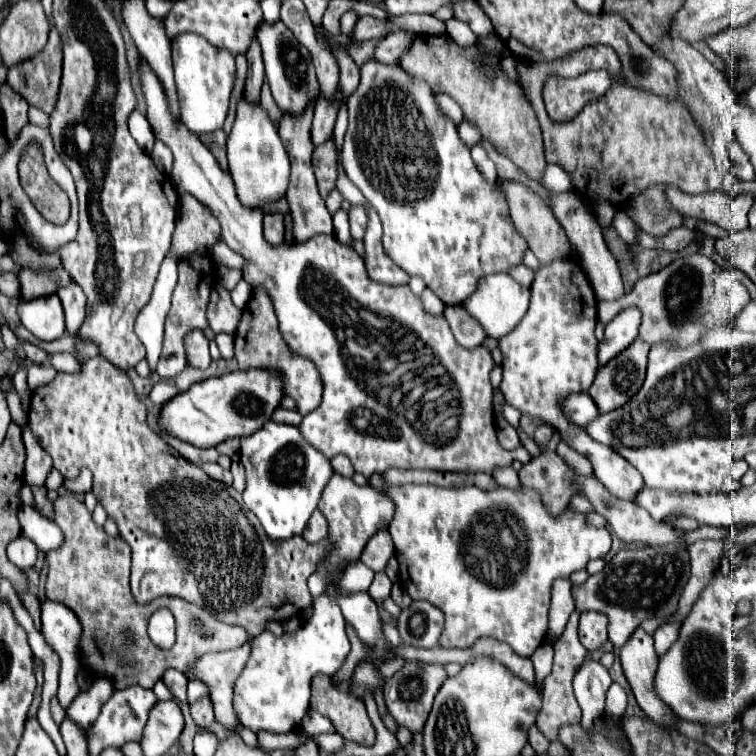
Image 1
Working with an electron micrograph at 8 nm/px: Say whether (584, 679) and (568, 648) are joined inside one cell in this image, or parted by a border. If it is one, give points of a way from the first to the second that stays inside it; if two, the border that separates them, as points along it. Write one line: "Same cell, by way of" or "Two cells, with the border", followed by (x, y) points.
Two cells, with the border (580, 666), (583, 665), (584, 662)

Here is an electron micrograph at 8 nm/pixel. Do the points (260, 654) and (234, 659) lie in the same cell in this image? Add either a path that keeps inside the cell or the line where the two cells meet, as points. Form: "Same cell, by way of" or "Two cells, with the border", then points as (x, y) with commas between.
Two cells, with the border (250, 643), (251, 653), (249, 660), (247, 660), (245, 669), (241, 672), (233, 686), (232, 705), (241, 725), (256, 733)

